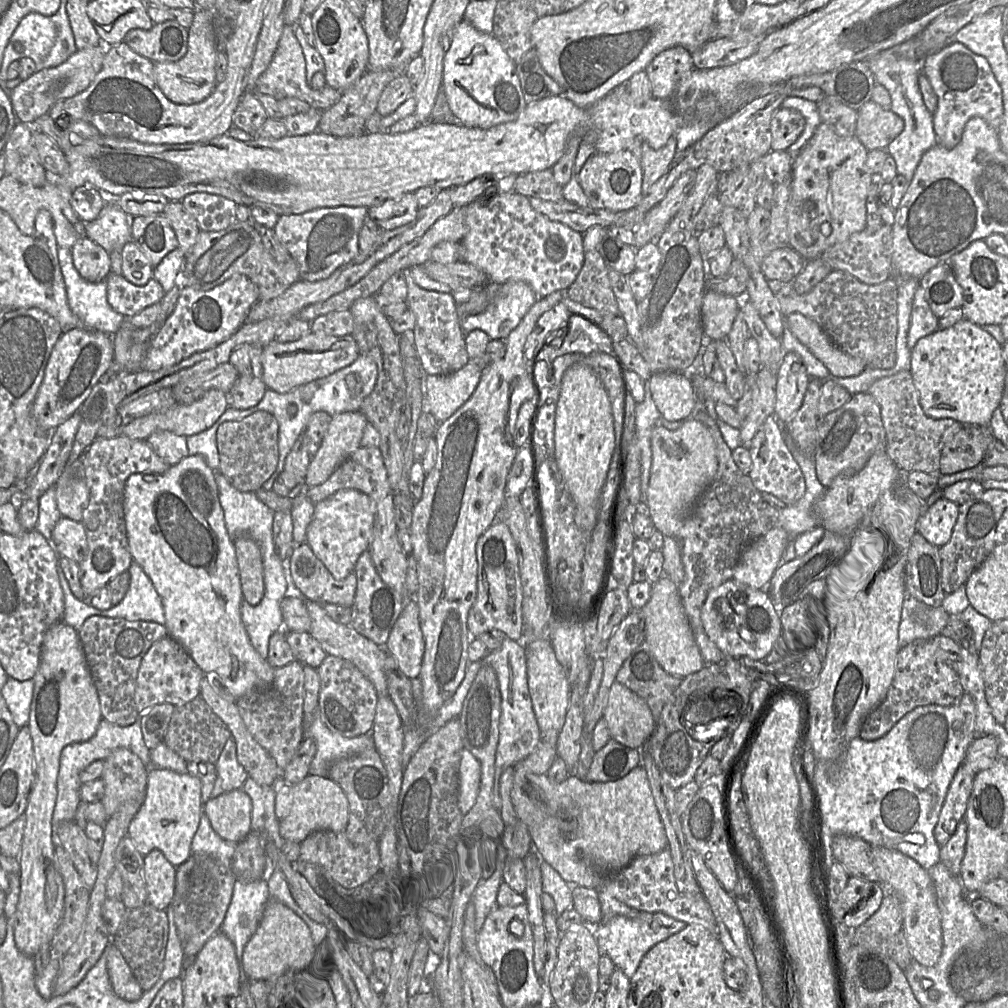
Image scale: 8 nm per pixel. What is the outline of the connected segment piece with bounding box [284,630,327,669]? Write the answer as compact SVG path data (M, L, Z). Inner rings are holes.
M305 631L284 633L295 660L317 669L327 655L320 643Z

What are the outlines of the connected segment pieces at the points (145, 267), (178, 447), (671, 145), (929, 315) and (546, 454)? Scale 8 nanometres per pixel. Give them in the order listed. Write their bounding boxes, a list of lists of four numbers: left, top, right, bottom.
[[121,240,153,286],[146,430,189,466],[640,136,676,196],[907,285,939,350],[533,403,556,464]]

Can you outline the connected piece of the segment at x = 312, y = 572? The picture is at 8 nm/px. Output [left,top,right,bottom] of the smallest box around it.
[287,543,357,607]

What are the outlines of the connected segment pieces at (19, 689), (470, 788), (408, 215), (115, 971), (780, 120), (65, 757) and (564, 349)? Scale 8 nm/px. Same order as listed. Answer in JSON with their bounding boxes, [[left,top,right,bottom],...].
[[1,677,34,729],[458,749,480,816],[368,193,419,230],[107,940,144,1002],[770,107,805,150],[52,713,150,846],[536,314,614,360]]

